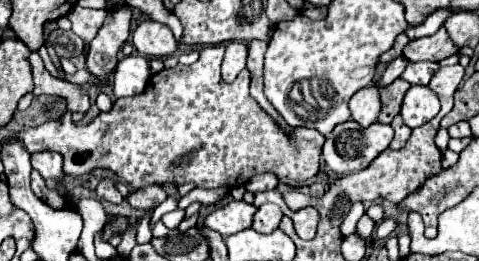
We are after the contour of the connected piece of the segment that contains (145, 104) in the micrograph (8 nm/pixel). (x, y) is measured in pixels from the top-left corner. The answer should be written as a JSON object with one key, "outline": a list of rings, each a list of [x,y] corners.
{"outline":[[[224,46],[202,48],[200,60],[192,66],[178,64],[176,68],[154,74],[144,92],[138,96],[116,100],[110,112],[100,112],[88,126],[76,126],[66,114],[60,122],[46,122],[38,128],[18,132],[28,152],[54,150],[64,156],[64,172],[68,176],[84,176],[94,168],[112,170],[134,190],[142,186],[186,184],[192,182],[198,188],[234,188],[244,186],[254,174],[270,172],[278,180],[308,180],[320,170],[320,154],[324,136],[312,128],[298,128],[286,132],[278,126],[250,96],[250,72],[242,70],[232,84],[220,78],[220,60],[224,58]]]}

